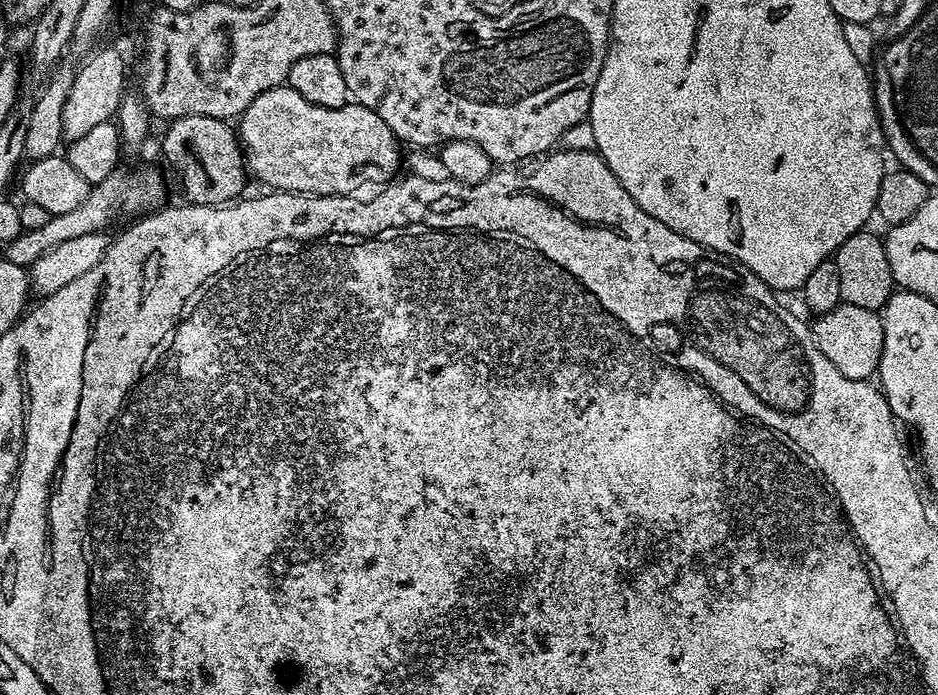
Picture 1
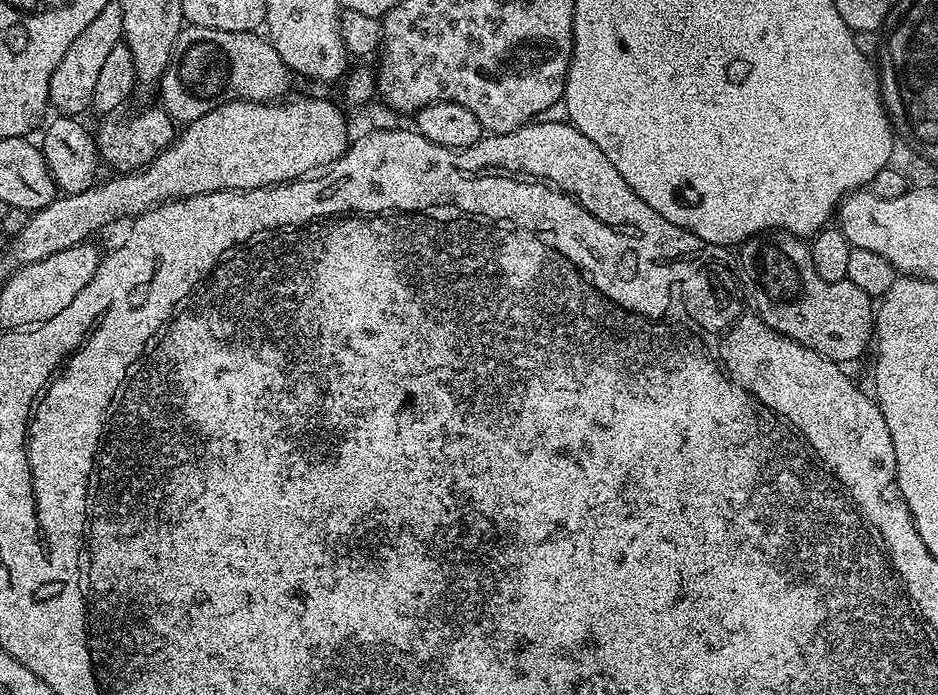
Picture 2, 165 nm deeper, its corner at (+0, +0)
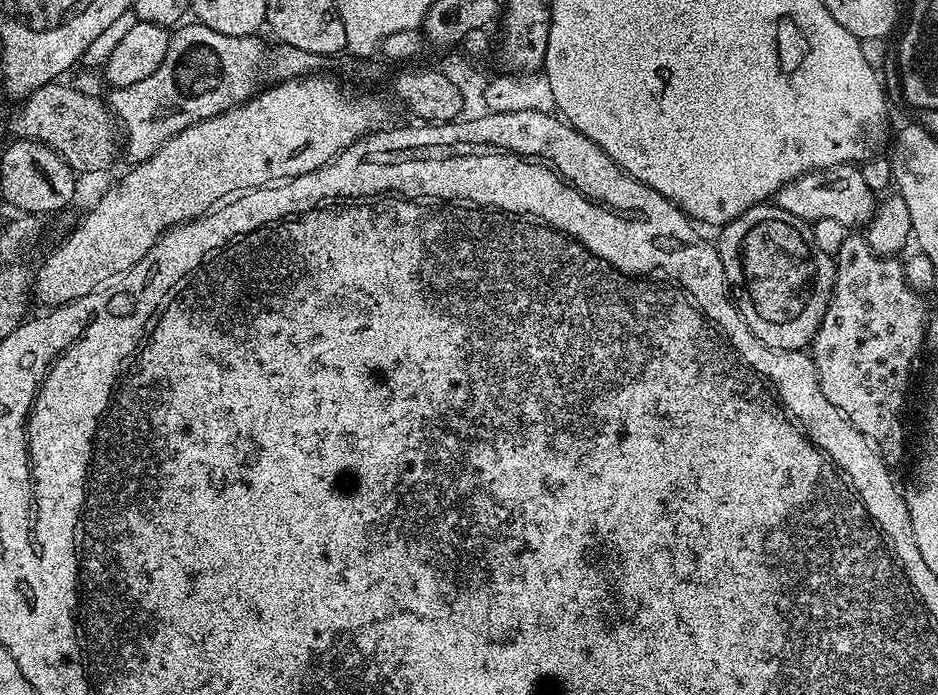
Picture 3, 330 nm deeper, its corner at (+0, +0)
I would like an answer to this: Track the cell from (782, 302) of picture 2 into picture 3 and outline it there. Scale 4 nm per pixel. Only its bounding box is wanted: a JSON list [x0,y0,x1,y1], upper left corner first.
[718,202,836,352]

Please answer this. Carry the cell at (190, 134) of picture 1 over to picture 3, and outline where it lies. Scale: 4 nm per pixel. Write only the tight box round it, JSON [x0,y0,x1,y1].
[12,82,122,174]

